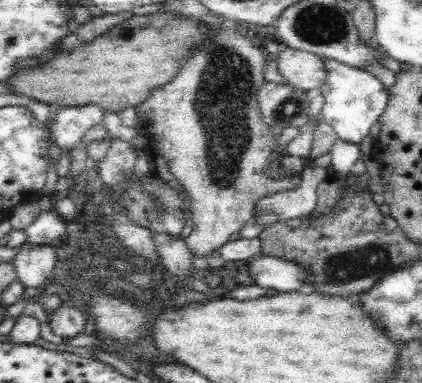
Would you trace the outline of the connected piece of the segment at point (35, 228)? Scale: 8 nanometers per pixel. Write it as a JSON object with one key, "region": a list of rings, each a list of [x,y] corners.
{"region":[[[54,210],[41,212],[36,220],[23,230],[25,241],[52,245],[56,240],[60,240],[66,234],[66,223],[59,216]]]}

